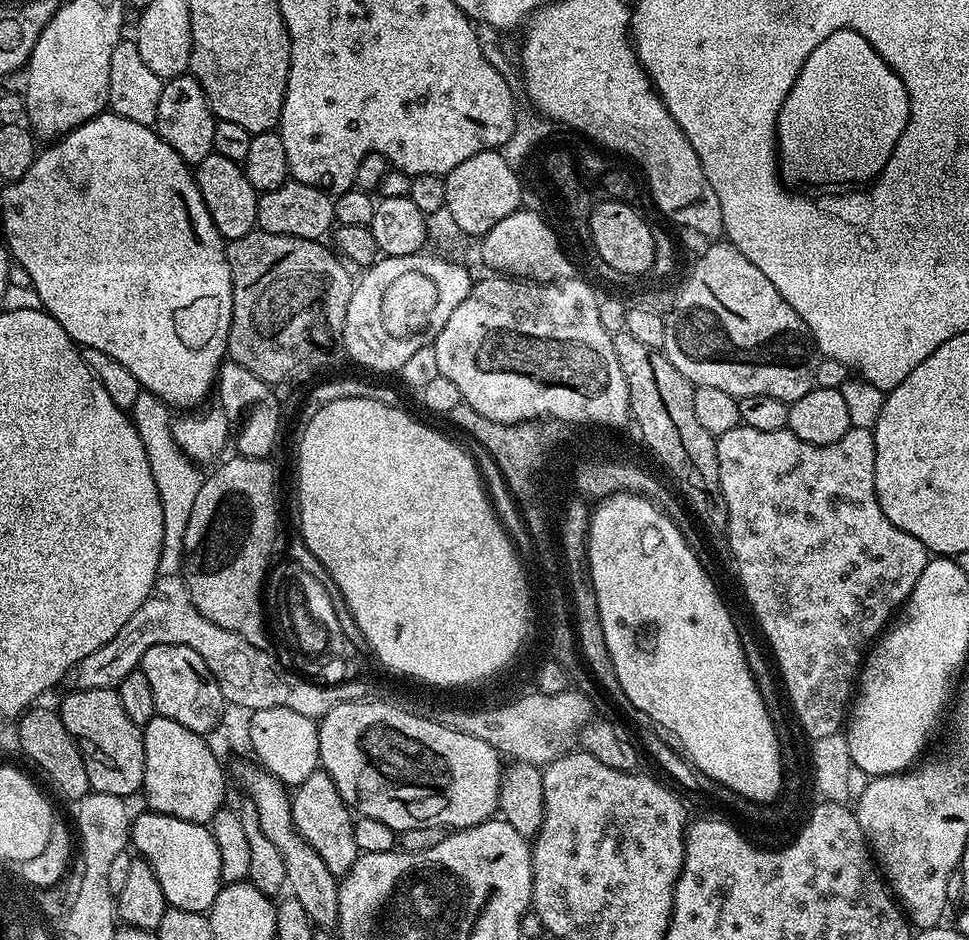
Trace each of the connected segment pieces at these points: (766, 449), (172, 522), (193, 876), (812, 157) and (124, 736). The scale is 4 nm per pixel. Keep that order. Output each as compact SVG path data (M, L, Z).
M743 426L734 430L726 430L716 441L718 450L718 474L720 475L720 493L724 496L728 511L728 548L736 559L736 572L740 575L740 584L744 587L744 596L772 647L775 667L778 669L782 688L788 691L788 700L796 711L796 720L800 728L809 736L809 741L825 738L826 735L839 733L845 727L846 717L850 711L850 701L858 684L865 655L870 645L879 637L890 621L897 615L898 609L914 590L922 570L926 570L930 553L906 530L898 530L886 514L882 514L882 506L876 497L874 486L874 462L876 461L876 437L866 428L849 428L848 433L838 442L818 446L810 442L802 442L793 432L787 430L754 430Z
M141 390L131 417L132 424L138 430L138 438L142 438L142 446L146 446L146 458L150 461L150 474L154 474L154 486L158 486L158 498L162 502L162 554L158 554L158 573L160 576L174 576L184 566L186 526L190 526L190 513L194 511L194 501L198 499L198 490L202 490L204 485L205 473L199 472L196 469L199 468L197 461L191 460L178 446L172 433L173 413L170 411L169 405L163 404L153 392Z
M144 810L130 824L130 844L148 861L162 886L162 894L170 908L207 913L222 887L218 846L212 837L211 827L186 822L182 818L161 812Z
M853 28L834 30L834 34L822 38L822 42L818 42L818 46L814 46L810 58L806 58L806 62L802 66L802 70L798 74L794 86L790 86L790 94L786 94L786 98L782 102L782 108L779 114L777 114L776 155L778 157L780 179L788 186L793 186L792 184L867 185L880 175L880 171L884 169L886 162L890 162L890 154L894 154L894 146L898 146L898 138L902 138L902 130L906 130L909 118L910 98L908 97L908 91L902 82L902 78L898 78L895 70L881 58L878 50L874 50L874 46L870 46L870 42L866 42L866 38L862 38L862 34L858 34Z
M115 688L106 690L82 690L81 692L69 691L68 697L58 705L58 711L62 718L62 726L70 730L70 734L80 747L80 753L84 756L86 770L88 771L88 787L93 792L102 794L114 794L131 798L144 787L144 734L141 725L130 722L126 710L122 706L122 698Z

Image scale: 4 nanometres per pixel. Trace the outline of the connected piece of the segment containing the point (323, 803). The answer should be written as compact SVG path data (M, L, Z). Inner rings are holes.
M323 770L310 774L306 782L295 785L291 798L292 825L298 830L298 834L311 846L314 854L318 854L322 862L326 862L326 870L330 870L337 878L347 876L358 855L354 838L356 826L353 813L338 794L338 786L334 786L330 774Z

